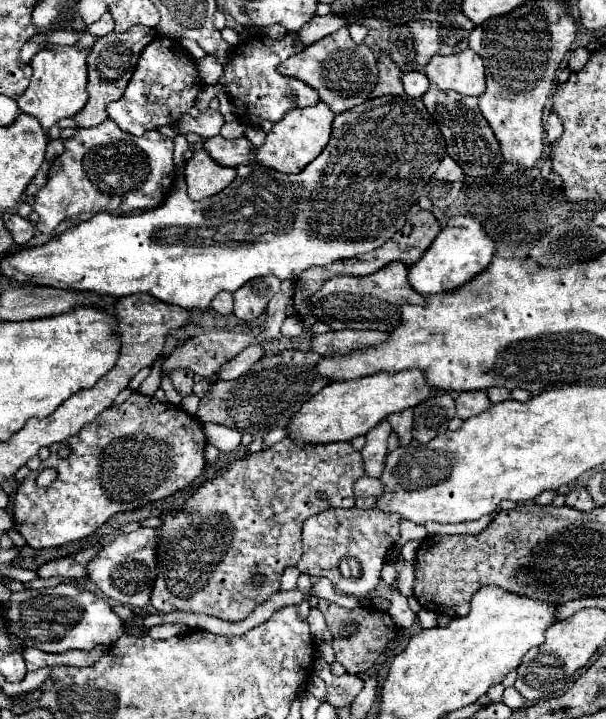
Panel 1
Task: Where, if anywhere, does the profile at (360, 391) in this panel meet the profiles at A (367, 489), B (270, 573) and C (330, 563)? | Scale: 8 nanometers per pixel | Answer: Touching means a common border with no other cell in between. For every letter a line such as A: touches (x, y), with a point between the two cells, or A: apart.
A: apart
B: touches (316, 443)
C: apart

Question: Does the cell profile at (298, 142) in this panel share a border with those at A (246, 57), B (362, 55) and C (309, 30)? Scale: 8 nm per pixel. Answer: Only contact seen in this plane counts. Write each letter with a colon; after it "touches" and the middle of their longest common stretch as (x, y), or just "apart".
A: touches (297, 107)
B: touches (328, 106)
C: apart

